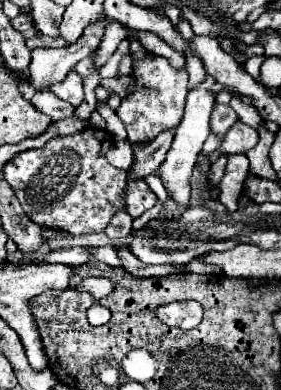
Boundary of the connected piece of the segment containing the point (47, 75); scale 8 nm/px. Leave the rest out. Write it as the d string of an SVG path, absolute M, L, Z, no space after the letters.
M107 20L101 22L101 26L93 26L89 34L77 46L67 48L35 48L31 50L31 64L29 64L29 78L31 86L35 90L51 90L53 84L59 84L65 80L65 76L73 70L73 66L87 58L101 42L103 28Z

